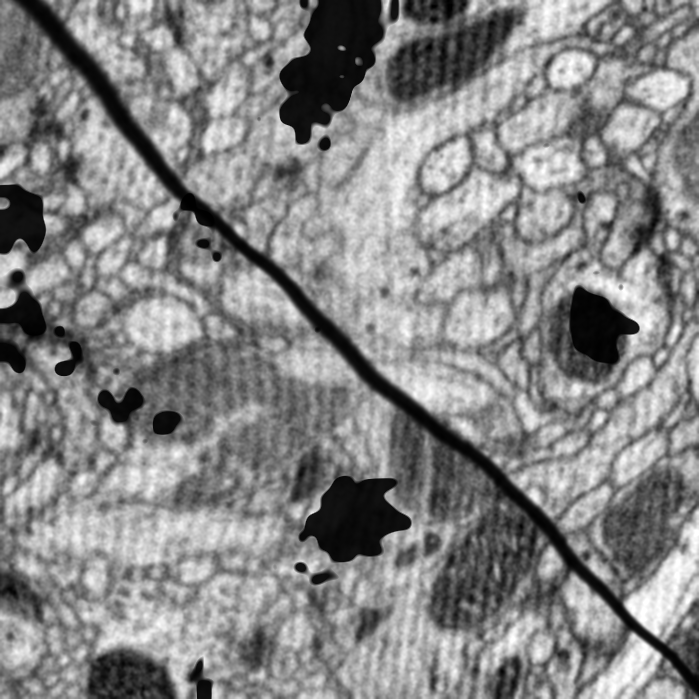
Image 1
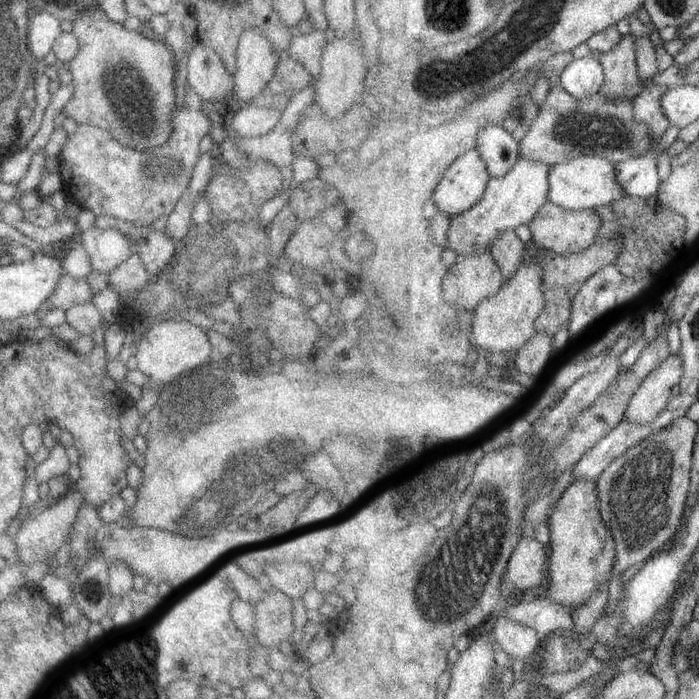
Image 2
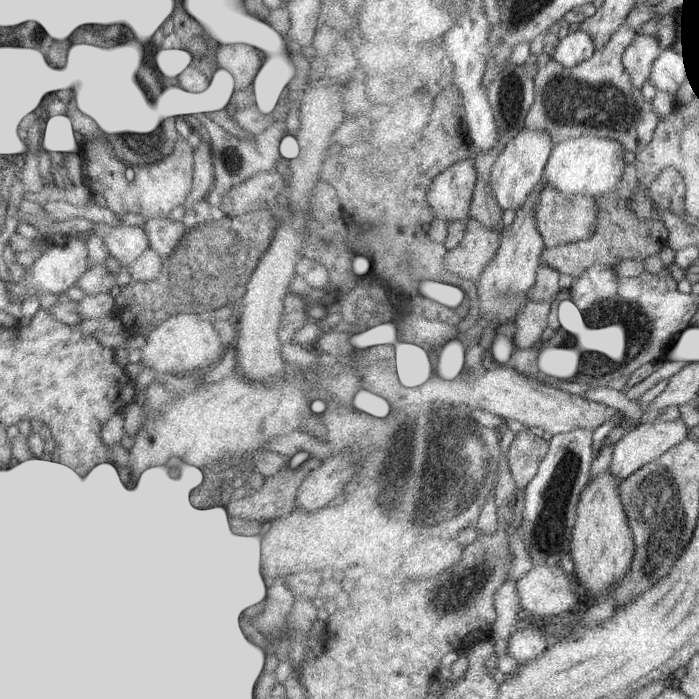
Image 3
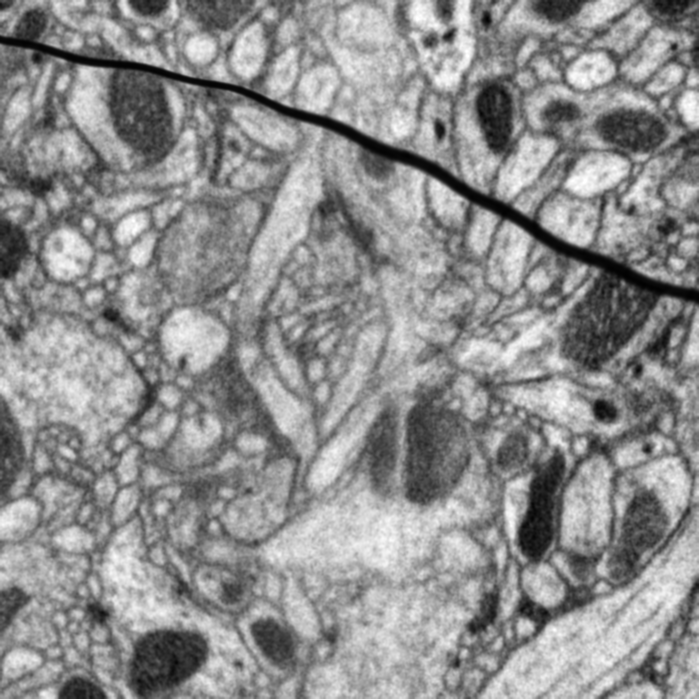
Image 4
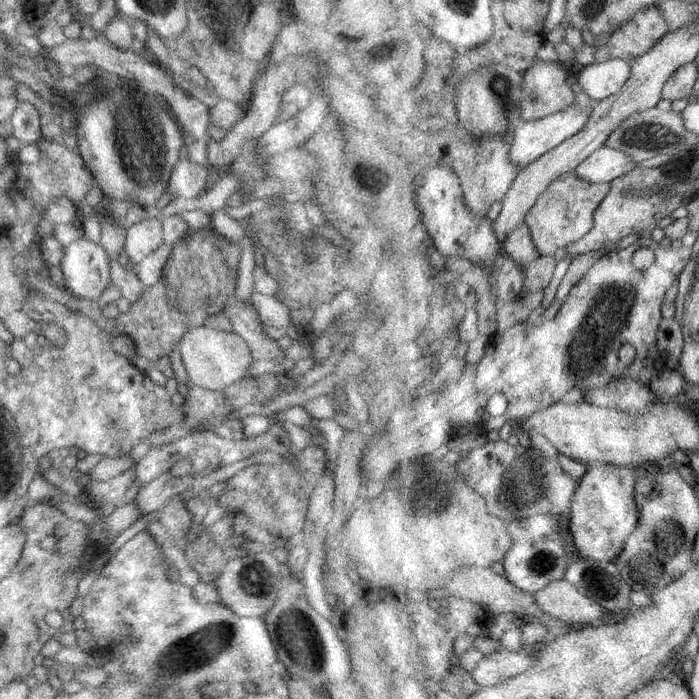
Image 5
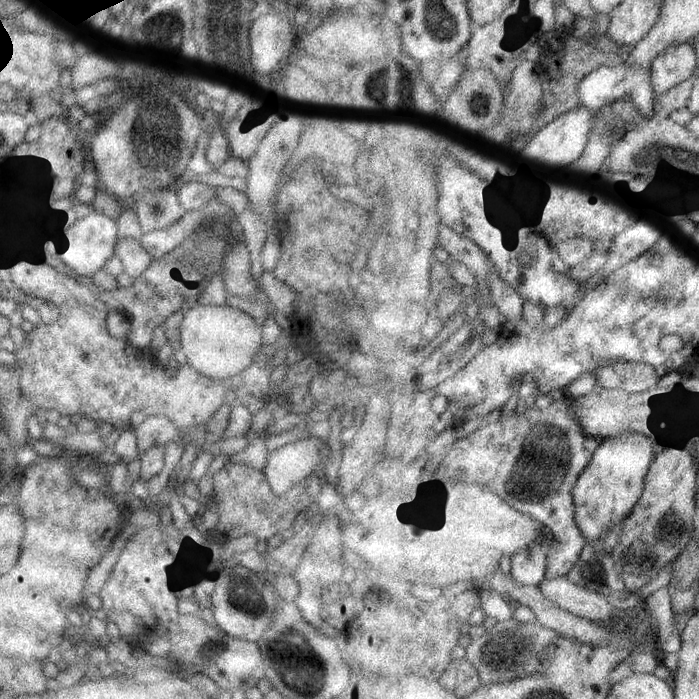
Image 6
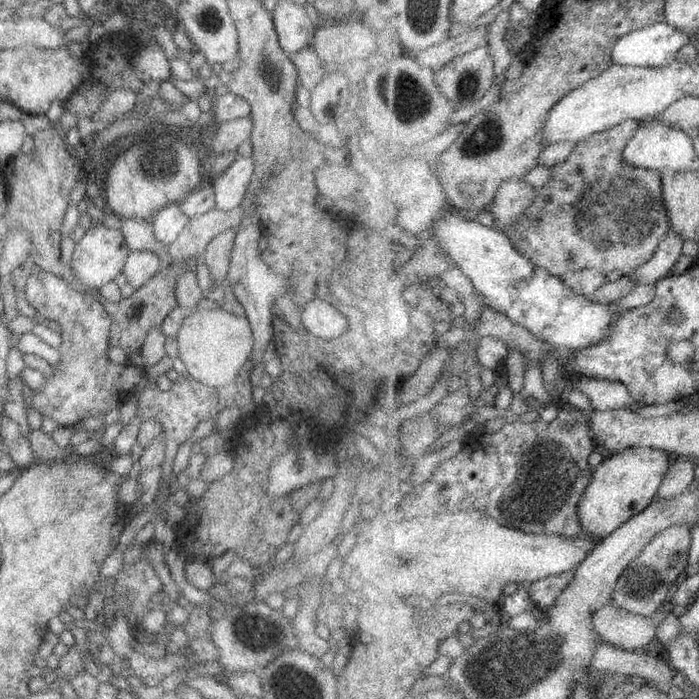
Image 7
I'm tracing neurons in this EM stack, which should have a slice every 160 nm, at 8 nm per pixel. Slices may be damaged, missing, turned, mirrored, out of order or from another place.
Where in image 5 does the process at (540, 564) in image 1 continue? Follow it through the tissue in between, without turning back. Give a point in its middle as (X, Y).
(563, 601)

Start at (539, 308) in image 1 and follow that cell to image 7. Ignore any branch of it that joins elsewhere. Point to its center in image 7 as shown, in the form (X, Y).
(516, 195)

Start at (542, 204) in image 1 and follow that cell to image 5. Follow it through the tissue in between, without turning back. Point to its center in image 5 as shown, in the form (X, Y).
(565, 212)

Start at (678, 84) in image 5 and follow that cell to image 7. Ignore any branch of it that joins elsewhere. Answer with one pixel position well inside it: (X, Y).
(687, 9)

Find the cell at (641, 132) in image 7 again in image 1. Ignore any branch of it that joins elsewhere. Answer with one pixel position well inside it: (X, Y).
(554, 165)

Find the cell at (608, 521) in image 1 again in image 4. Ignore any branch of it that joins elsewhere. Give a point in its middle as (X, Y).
(650, 503)

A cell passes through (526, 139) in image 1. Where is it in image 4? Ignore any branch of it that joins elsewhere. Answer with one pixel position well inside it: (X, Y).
(621, 118)

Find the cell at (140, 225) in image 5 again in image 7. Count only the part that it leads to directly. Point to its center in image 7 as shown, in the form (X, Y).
(168, 223)

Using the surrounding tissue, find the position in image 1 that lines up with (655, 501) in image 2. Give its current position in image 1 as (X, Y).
(657, 534)

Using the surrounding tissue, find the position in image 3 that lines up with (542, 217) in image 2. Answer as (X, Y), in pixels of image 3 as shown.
(533, 204)

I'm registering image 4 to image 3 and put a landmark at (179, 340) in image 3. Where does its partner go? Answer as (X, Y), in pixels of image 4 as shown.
(176, 333)

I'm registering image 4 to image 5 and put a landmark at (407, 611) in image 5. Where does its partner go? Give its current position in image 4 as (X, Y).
(413, 604)

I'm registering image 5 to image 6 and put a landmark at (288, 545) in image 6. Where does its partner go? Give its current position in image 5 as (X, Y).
(303, 539)

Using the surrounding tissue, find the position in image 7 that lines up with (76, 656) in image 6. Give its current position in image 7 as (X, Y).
(58, 659)

